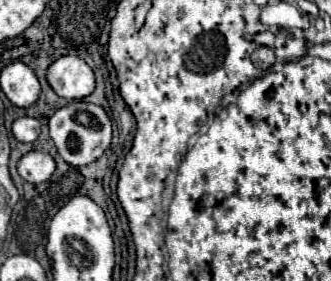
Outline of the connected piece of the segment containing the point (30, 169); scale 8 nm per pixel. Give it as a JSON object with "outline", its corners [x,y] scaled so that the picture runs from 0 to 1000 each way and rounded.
{"outline":[[[85,537],[66,552],[66,566],[54,573],[54,616],[73,644],[115,658],[127,644],[139,644],[169,601],[163,566],[145,544],[127,537]]]}

